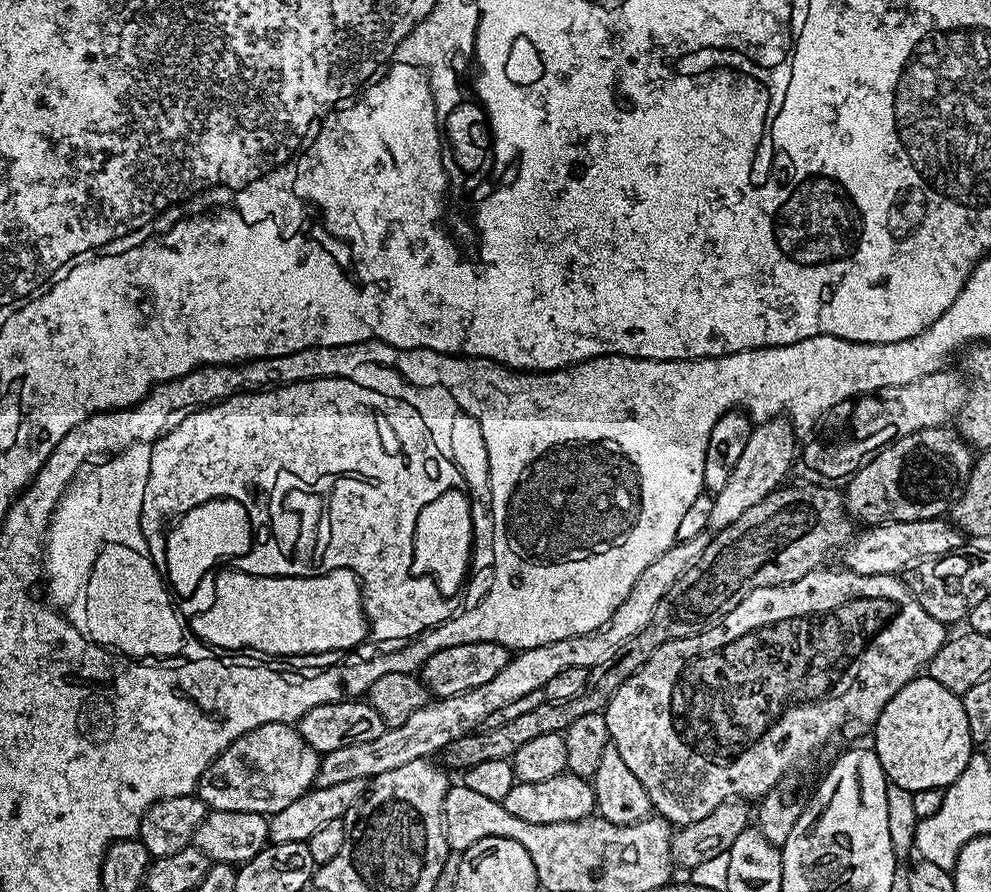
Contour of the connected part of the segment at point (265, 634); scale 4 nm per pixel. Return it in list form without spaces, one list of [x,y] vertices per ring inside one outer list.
[[[234,566],[226,567],[224,576],[220,578],[218,586],[195,586],[196,592],[212,592],[212,600],[208,604],[208,608],[202,610],[202,614],[194,616],[194,618],[186,618],[186,627],[196,637],[196,639],[203,641],[205,644],[210,644],[215,641],[223,647],[228,643],[232,643],[237,650],[249,650],[251,646],[255,645],[257,648],[265,649],[269,654],[294,654],[318,656],[320,652],[326,651],[342,651],[347,644],[356,643],[369,628],[368,620],[364,614],[363,606],[363,590],[361,588],[362,575],[354,572],[352,569],[346,568],[324,568],[324,572],[315,573],[300,573],[298,569],[282,568],[278,572],[255,572],[248,569],[235,568]]]

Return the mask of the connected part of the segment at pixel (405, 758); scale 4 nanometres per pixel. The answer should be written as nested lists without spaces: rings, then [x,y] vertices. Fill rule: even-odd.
[[[699,536],[681,540],[671,548],[667,548],[657,560],[646,566],[646,570],[642,570],[626,602],[622,602],[622,606],[618,606],[618,610],[614,610],[614,614],[598,630],[585,636],[560,638],[558,642],[550,642],[546,646],[534,646],[517,651],[509,659],[508,665],[497,676],[490,678],[490,682],[486,682],[486,686],[474,686],[474,690],[469,692],[433,699],[414,714],[410,714],[410,718],[402,726],[385,730],[382,738],[374,738],[374,742],[358,742],[354,746],[342,746],[342,750],[323,753],[315,787],[338,786],[338,782],[355,780],[368,782],[373,776],[386,774],[386,770],[394,770],[394,766],[406,766],[406,762],[435,757],[435,752],[436,755],[443,753],[450,742],[463,736],[471,736],[481,726],[487,725],[489,723],[487,720],[495,712],[500,712],[503,708],[534,695],[535,692],[537,695],[544,689],[546,682],[562,674],[562,670],[571,668],[590,670],[594,666],[602,666],[602,662],[607,662],[621,646],[630,642],[630,638],[634,638],[634,634],[638,634],[638,630],[645,628],[650,618],[654,618],[654,606],[658,606],[666,590],[674,586],[678,570],[695,560],[705,547],[705,537]]]

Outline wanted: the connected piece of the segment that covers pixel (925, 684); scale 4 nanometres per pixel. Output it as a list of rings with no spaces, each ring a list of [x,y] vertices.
[[[927,674],[916,676],[882,710],[874,725],[874,751],[885,776],[893,785],[914,793],[931,788],[945,789],[970,762],[974,741],[966,726],[966,710],[961,697],[934,682]]]

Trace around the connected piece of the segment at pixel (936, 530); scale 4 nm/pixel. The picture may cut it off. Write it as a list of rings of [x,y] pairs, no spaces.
[[[944,518],[918,522],[886,522],[865,527],[863,531],[861,536],[859,533],[842,549],[843,567],[854,574],[894,576],[922,560],[934,560],[937,556],[959,552],[962,548],[960,529]]]

